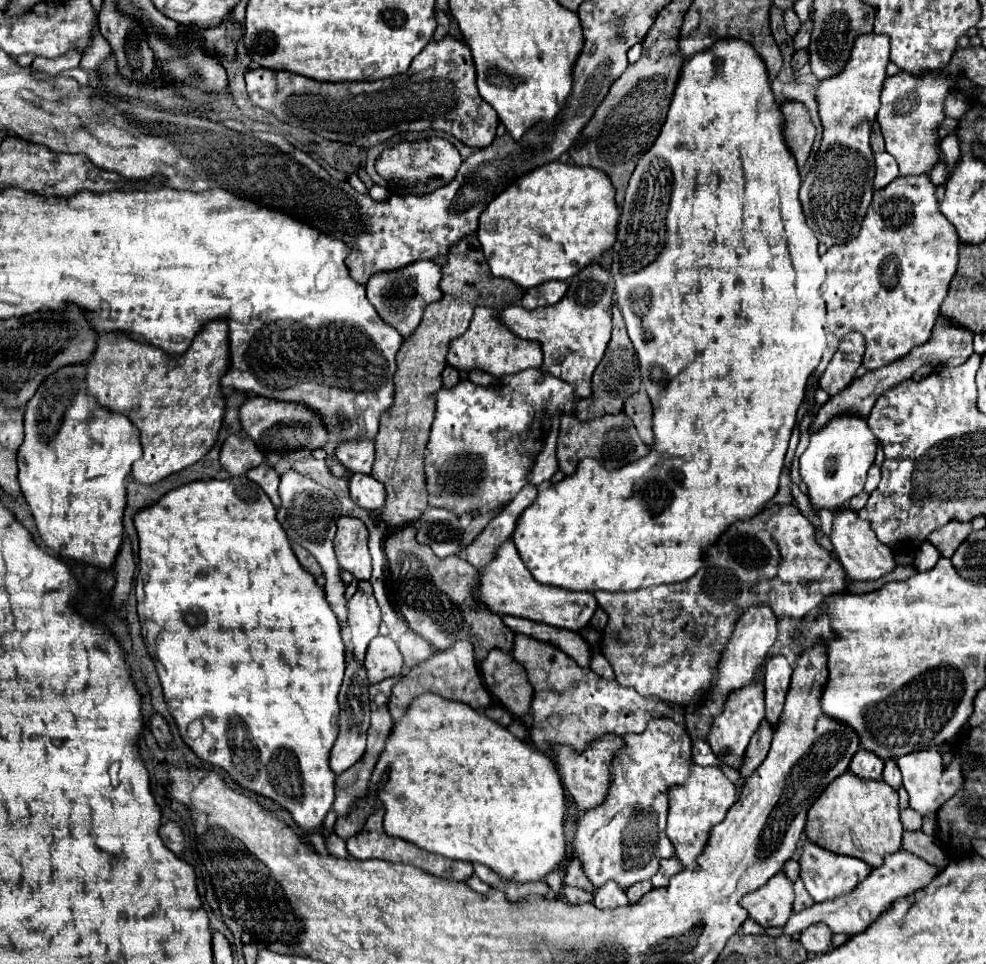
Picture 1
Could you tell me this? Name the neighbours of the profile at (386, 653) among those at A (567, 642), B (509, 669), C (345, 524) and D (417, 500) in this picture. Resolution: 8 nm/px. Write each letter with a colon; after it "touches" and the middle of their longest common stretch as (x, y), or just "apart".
A: apart
B: apart
C: apart
D: apart

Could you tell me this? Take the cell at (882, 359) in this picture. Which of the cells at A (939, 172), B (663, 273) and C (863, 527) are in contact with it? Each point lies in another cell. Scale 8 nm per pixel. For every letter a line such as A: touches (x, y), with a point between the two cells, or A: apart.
A: touches (933, 182)
B: touches (821, 293)
C: apart

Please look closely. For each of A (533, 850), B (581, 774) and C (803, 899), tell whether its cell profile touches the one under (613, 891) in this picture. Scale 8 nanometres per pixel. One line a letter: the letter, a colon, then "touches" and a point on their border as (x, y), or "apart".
A: apart
B: apart
C: apart

